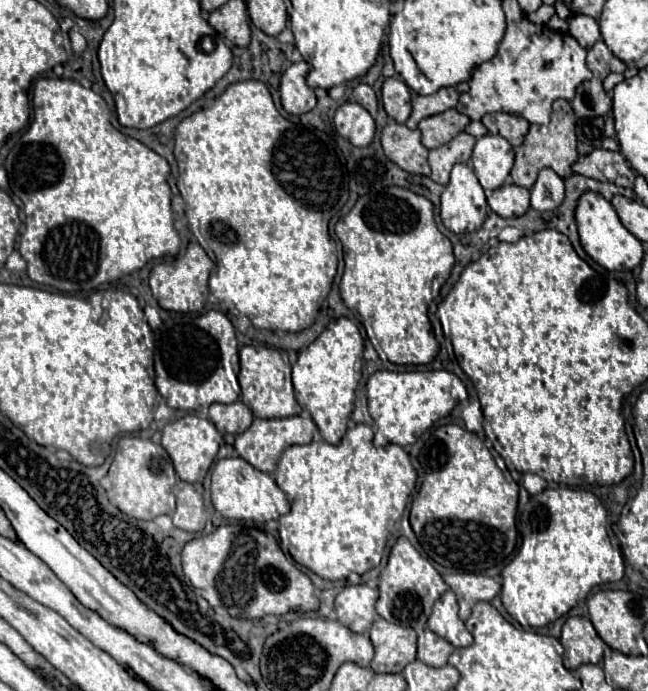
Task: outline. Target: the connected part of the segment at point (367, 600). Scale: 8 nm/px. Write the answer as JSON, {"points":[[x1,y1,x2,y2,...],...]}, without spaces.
{"points":[[365,583,345,587,335,597,335,611,341,623,355,633,367,633,375,619,375,601,379,591]]}

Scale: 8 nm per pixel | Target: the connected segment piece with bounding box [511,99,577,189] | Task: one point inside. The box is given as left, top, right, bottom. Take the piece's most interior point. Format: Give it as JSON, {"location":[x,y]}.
{"location":[553,145]}

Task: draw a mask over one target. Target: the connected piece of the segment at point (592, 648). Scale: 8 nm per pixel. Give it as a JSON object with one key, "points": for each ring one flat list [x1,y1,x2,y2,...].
{"points":[[569,617,565,621,561,645,565,650,563,664,571,671,583,663,601,663,605,651,603,639,585,617]]}

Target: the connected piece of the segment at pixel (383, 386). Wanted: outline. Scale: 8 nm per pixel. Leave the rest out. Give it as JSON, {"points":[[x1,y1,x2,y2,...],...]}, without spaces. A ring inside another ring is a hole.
{"points":[[381,370,367,381,369,413,377,425,373,443,377,447,397,443,401,447,415,443,435,421,451,413,451,409,467,399,467,389,455,373,446,370,397,371]]}

